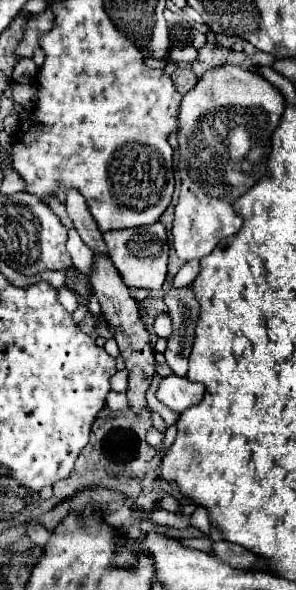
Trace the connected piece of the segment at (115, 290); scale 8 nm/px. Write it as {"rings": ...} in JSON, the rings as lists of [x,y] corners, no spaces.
{"rings":[[[94,254],[94,264],[92,264],[92,272],[90,272],[90,284],[92,284],[92,290],[94,290],[94,294],[98,296],[98,300],[102,304],[102,316],[110,324],[110,330],[112,330],[118,346],[120,346],[120,354],[124,356],[126,370],[130,372],[130,380],[128,380],[130,406],[136,412],[140,412],[146,406],[144,394],[146,394],[146,390],[150,386],[156,360],[154,360],[154,350],[150,348],[148,330],[144,328],[144,324],[140,320],[138,304],[132,298],[126,284],[122,282],[122,278],[118,276],[118,270],[114,268],[114,264],[110,264],[110,258],[104,256],[104,254]]]}

